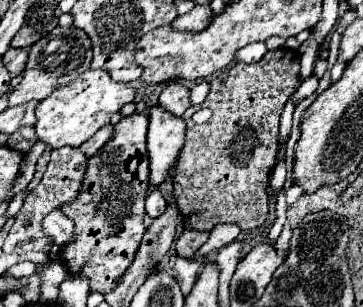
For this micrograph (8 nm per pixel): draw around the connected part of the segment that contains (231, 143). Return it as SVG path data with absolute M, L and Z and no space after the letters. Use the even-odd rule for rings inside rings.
M289 48L269 50L259 62L249 66L237 62L209 80L211 90L201 108L209 108L213 116L205 124L195 124L191 116L199 108L191 106L183 114L183 120L187 124L187 140L173 172L173 194L177 198L175 202L183 218L181 220L183 230L211 232L221 222L233 222L241 230L253 230L265 222L269 210L269 194L267 194L269 176L277 154L279 116L285 108L289 94L293 94L297 84L299 84L299 52L293 52Z

